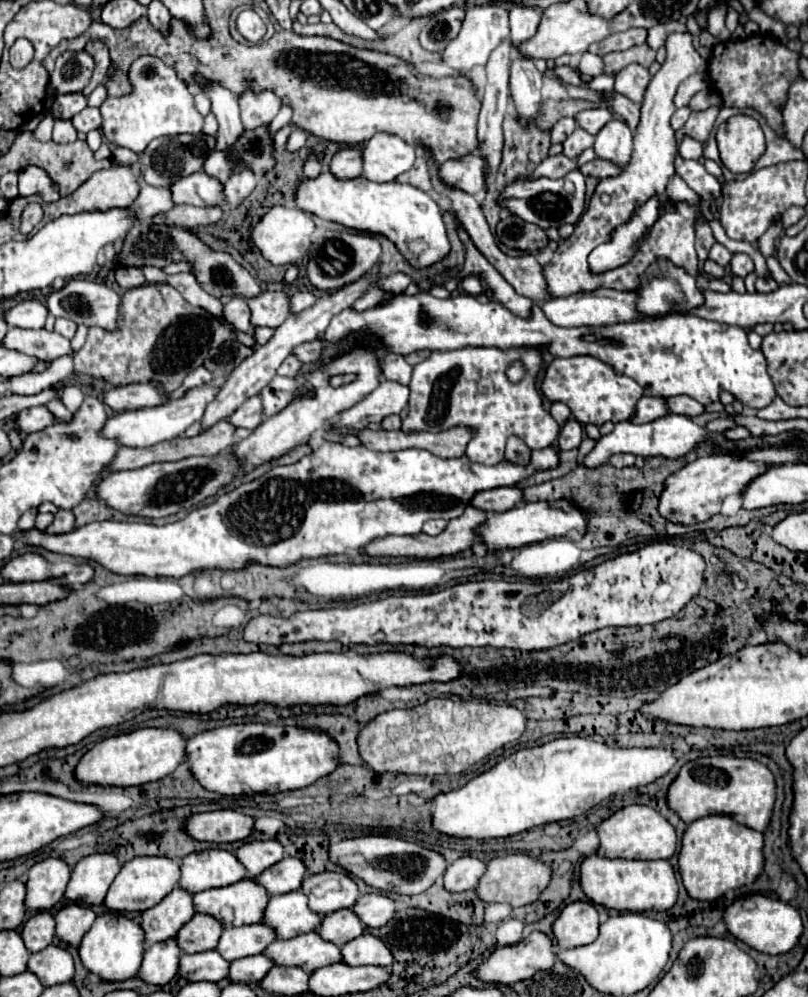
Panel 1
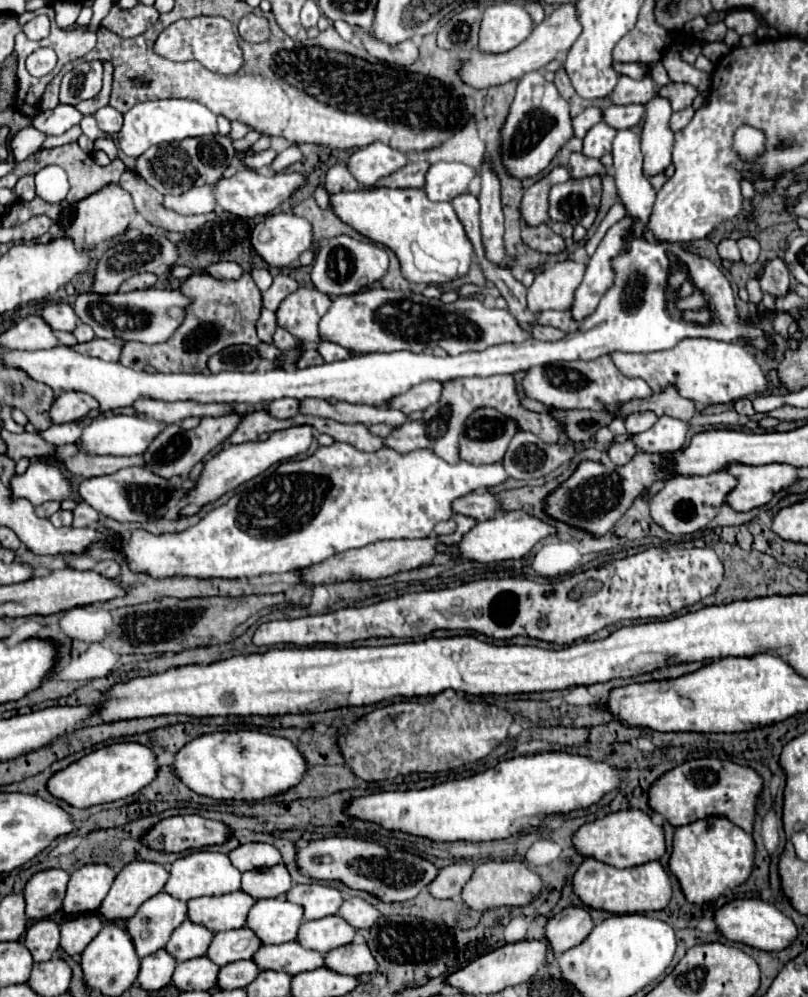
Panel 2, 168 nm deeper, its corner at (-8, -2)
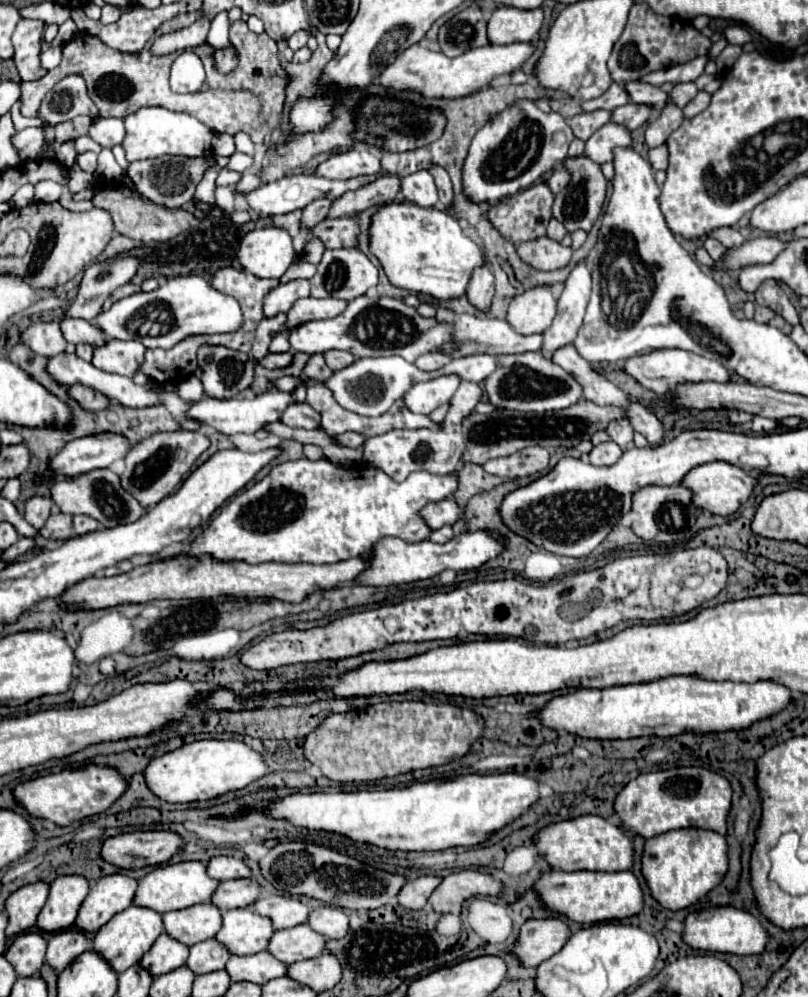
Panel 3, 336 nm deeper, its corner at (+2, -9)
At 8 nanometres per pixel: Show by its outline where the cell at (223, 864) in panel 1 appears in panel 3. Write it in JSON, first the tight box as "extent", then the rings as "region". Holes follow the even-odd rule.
{"extent":[133,862,219,914],"region":[[[203,862],[167,864],[167,866],[159,866],[159,868],[151,870],[149,874],[145,874],[139,880],[133,902],[137,906],[151,908],[151,910],[157,910],[159,914],[163,914],[163,912],[169,912],[169,910],[181,910],[181,908],[189,908],[189,906],[195,906],[195,904],[209,902],[217,884],[219,884],[217,880],[213,880],[205,874]]]}

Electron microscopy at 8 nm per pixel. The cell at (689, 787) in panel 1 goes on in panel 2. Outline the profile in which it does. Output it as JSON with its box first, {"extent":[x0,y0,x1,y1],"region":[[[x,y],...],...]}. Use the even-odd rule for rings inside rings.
{"extent":[649,757,763,833],"region":[[[703,757],[685,761],[665,773],[661,779],[657,779],[649,791],[649,805],[653,811],[667,817],[673,827],[689,825],[695,819],[719,815],[727,817],[747,833],[753,833],[761,791],[763,777],[755,769],[737,765],[733,761]]]}

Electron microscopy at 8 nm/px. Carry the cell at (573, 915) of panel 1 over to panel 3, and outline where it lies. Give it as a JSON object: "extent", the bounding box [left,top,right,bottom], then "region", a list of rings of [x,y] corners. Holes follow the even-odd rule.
{"extent":[513,918,569,968],"region":[[[545,918],[545,920],[527,920],[515,944],[513,954],[521,966],[537,968],[541,962],[557,954],[569,938],[569,928],[563,920]]]}

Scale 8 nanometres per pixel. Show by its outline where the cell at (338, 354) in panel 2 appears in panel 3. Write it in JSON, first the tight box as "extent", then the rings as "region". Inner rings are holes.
{"extent":[325,350,355,370],"region":[[[329,350],[329,352],[325,352],[325,360],[329,362],[331,370],[343,370],[355,362],[355,356],[349,352],[343,352],[343,350]]]}

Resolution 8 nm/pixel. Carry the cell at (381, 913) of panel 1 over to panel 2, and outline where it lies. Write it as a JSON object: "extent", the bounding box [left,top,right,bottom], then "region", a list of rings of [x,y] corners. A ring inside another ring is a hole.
{"extent":[339,897,381,929],"region":[[[351,897],[339,909],[339,917],[347,919],[347,923],[351,923],[357,929],[369,929],[379,921],[381,911],[361,897]]]}

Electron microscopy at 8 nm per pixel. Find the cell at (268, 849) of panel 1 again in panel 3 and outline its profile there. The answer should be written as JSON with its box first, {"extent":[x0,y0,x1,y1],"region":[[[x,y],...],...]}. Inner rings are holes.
{"extent":[207,856,251,880],"region":[[[215,856],[207,862],[207,874],[213,880],[237,880],[237,878],[249,878],[251,870],[237,858],[231,856]]]}

